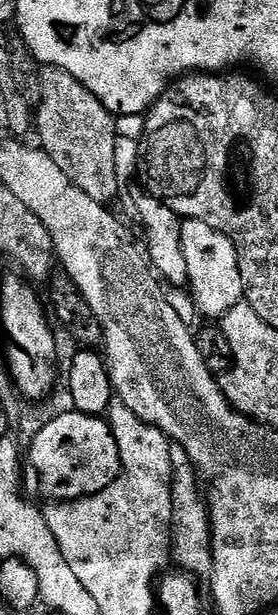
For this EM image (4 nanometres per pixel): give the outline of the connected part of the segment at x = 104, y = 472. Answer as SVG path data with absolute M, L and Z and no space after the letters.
M79 412L56 415L36 431L28 449L28 465L38 471L40 494L51 503L77 502L108 488L118 478L122 470L120 448L105 417Z

